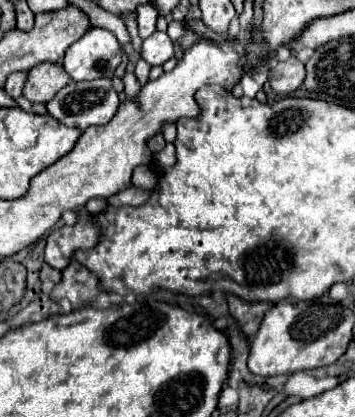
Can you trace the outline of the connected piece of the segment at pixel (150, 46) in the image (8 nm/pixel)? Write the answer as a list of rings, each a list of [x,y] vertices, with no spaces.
[[[154,32],[150,38],[142,42],[142,58],[150,66],[162,66],[172,56],[174,56],[174,46],[166,32]]]

